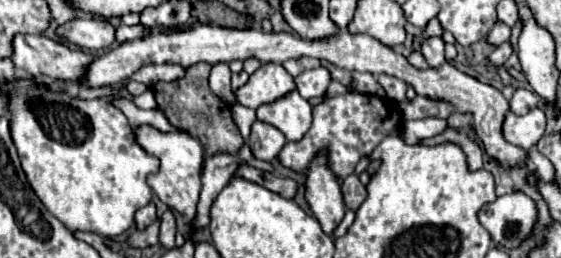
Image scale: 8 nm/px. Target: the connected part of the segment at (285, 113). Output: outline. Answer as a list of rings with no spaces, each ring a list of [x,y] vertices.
[[[296,89],[272,103],[260,105],[256,115],[260,121],[280,129],[288,141],[302,139],[312,123],[312,107]]]

